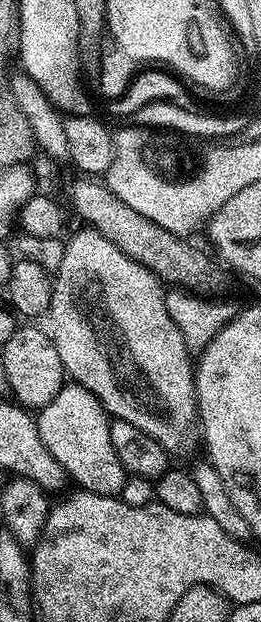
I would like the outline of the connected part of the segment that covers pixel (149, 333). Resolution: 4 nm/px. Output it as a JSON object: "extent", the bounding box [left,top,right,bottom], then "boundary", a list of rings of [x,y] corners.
{"extent":[45,226,201,459],"boundary":[[[84,226],[82,230],[77,232],[75,236],[72,234],[66,240],[65,257],[61,257],[61,265],[58,271],[54,272],[51,284],[53,297],[45,316],[45,330],[57,345],[57,354],[61,356],[61,365],[66,378],[72,383],[79,383],[85,389],[89,389],[89,393],[93,393],[93,397],[99,399],[99,404],[102,405],[108,416],[121,421],[129,421],[129,425],[137,425],[137,429],[149,433],[149,437],[153,437],[153,441],[157,441],[157,445],[165,448],[168,456],[175,458],[176,455],[179,459],[187,459],[198,447],[199,450],[201,447],[199,401],[195,397],[196,364],[193,362],[192,348],[187,346],[185,337],[181,337],[181,329],[177,329],[173,317],[169,315],[169,309],[166,308],[168,288],[159,276],[148,269],[144,263],[139,263],[133,257],[126,255],[107,235],[103,235],[93,227]]]}

